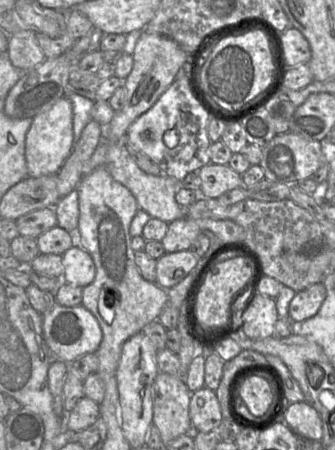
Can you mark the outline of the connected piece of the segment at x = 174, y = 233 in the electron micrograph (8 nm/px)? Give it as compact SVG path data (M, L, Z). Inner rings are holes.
M183 217L169 223L161 243L167 253L189 250L198 235L203 232L197 220Z

